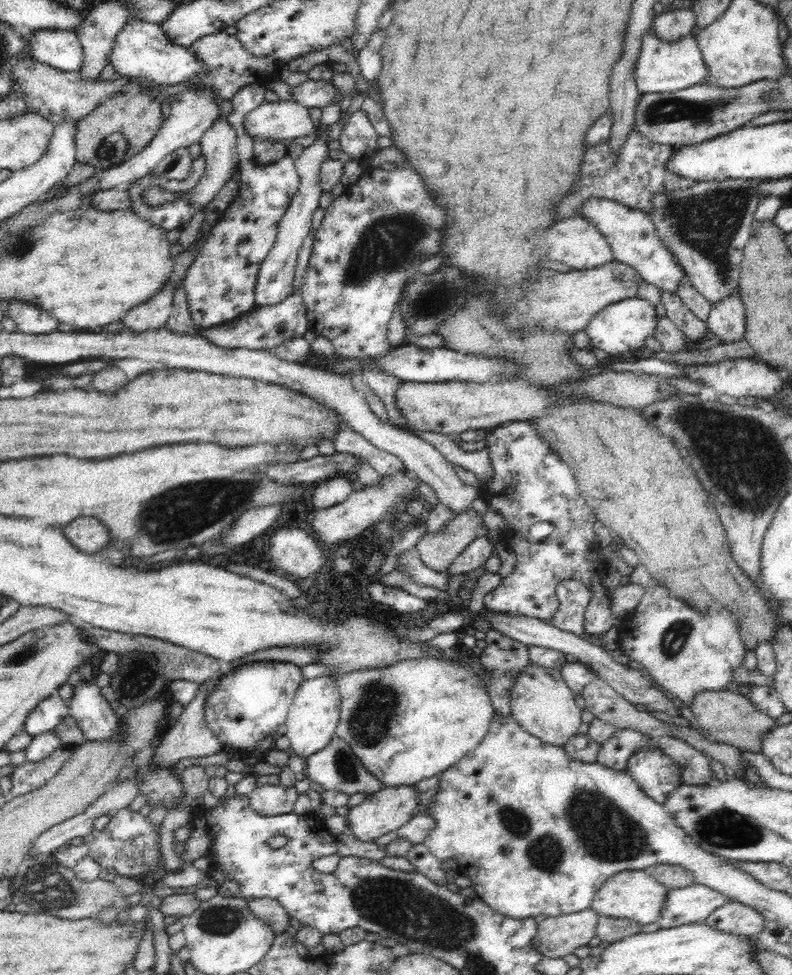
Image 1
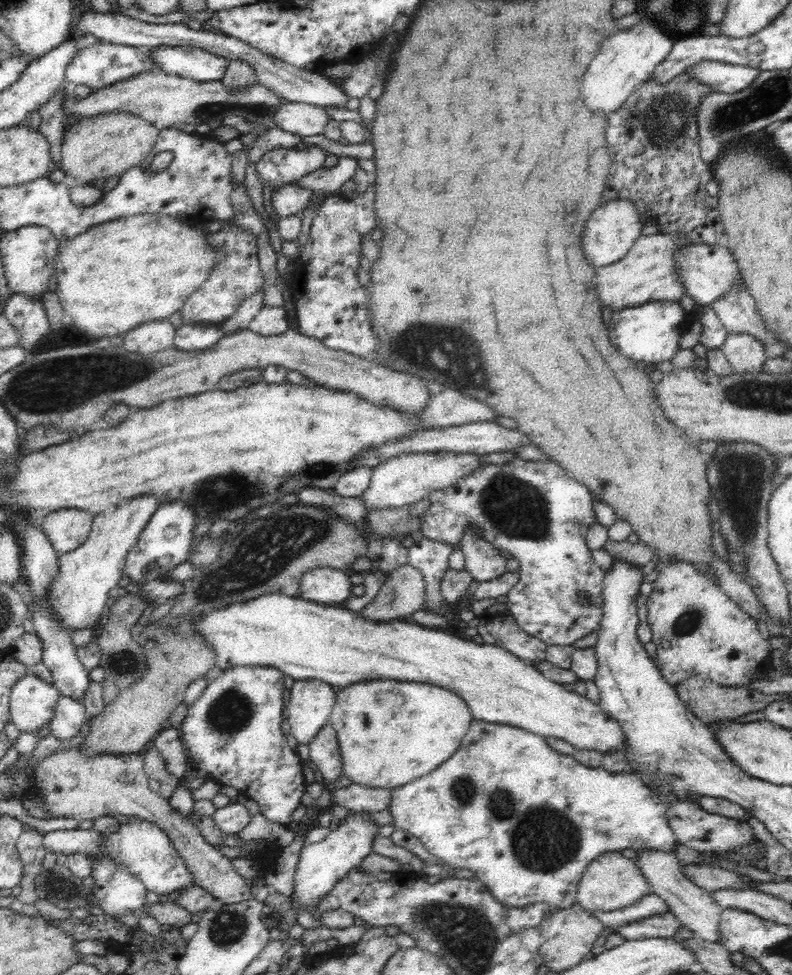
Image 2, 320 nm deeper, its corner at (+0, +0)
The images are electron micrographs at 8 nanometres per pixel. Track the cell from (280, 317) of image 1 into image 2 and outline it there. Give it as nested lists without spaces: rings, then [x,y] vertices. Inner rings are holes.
[[[220,323],[216,324],[183,324],[175,330],[174,347],[182,351],[202,351],[208,350],[210,346],[214,346],[222,336],[223,330],[219,327]]]

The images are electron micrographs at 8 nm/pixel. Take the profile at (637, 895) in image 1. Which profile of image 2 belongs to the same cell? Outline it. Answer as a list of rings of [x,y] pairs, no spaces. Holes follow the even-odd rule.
[[[603,852],[585,866],[577,886],[577,903],[590,912],[613,911],[640,900],[648,893],[652,893],[651,888],[636,861],[620,852]]]

